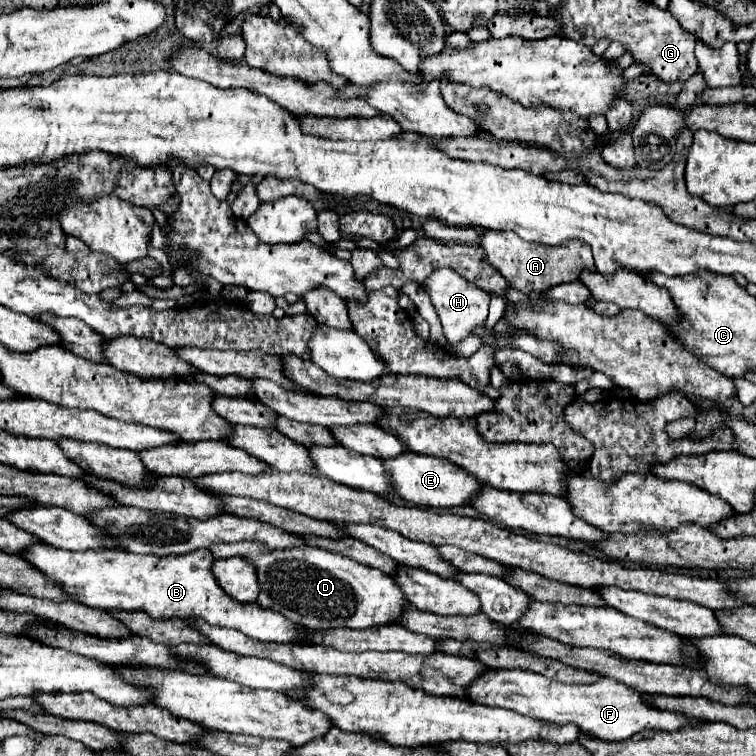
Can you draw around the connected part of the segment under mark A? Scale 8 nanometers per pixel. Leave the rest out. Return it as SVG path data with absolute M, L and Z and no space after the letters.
M486 231L480 237L478 245L484 249L488 263L510 283L510 287L526 295L540 295L552 289L554 285L576 281L580 277L580 271L586 267L594 271L592 251L582 241L564 241L564 245L548 247L548 245L532 245L516 237L516 233Z

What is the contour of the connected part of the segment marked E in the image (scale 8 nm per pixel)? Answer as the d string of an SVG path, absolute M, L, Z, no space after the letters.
M408 451L408 453L402 453L400 457L382 461L382 465L390 475L394 493L414 505L436 507L436 509L458 507L458 505L468 505L468 501L478 493L476 477L468 475L464 469L460 469L458 465L452 465L444 459L424 457L424 455Z

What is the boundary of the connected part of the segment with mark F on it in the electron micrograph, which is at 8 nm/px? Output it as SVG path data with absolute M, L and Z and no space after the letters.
M488 669L488 673L476 677L476 681L472 681L472 685L466 689L466 699L476 701L478 705L510 709L520 715L546 721L550 725L572 723L584 729L584 733L606 741L624 741L642 729L674 731L686 725L698 725L698 721L692 721L678 713L658 711L640 697L640 693L612 679L600 679L592 685L564 685L558 681L550 681L540 673L520 669Z

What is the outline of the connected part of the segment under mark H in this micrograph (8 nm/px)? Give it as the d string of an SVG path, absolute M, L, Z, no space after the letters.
M436 269L428 281L424 281L424 289L426 293L430 295L430 301L440 317L440 323L442 323L442 331L446 335L448 341L456 343L456 341L462 341L464 337L470 335L470 331L474 327L478 327L480 323L486 321L488 317L488 301L490 301L490 295L486 291L482 291L480 287L472 285L470 281L466 281L464 277L460 277L458 273L454 273L454 269Z

